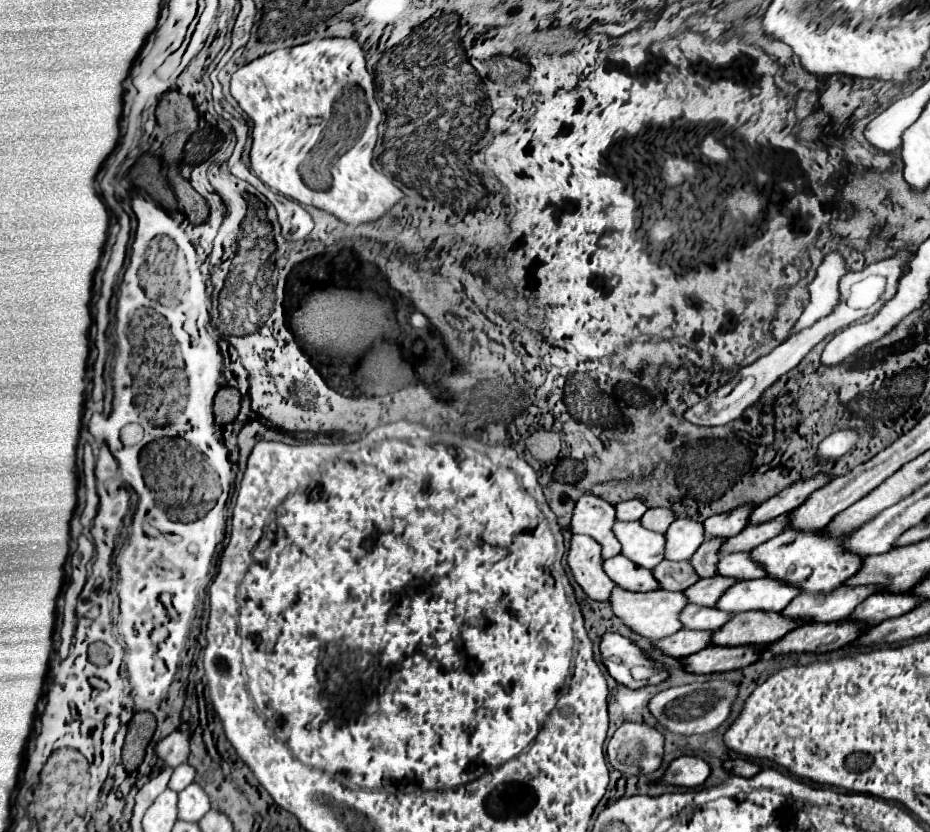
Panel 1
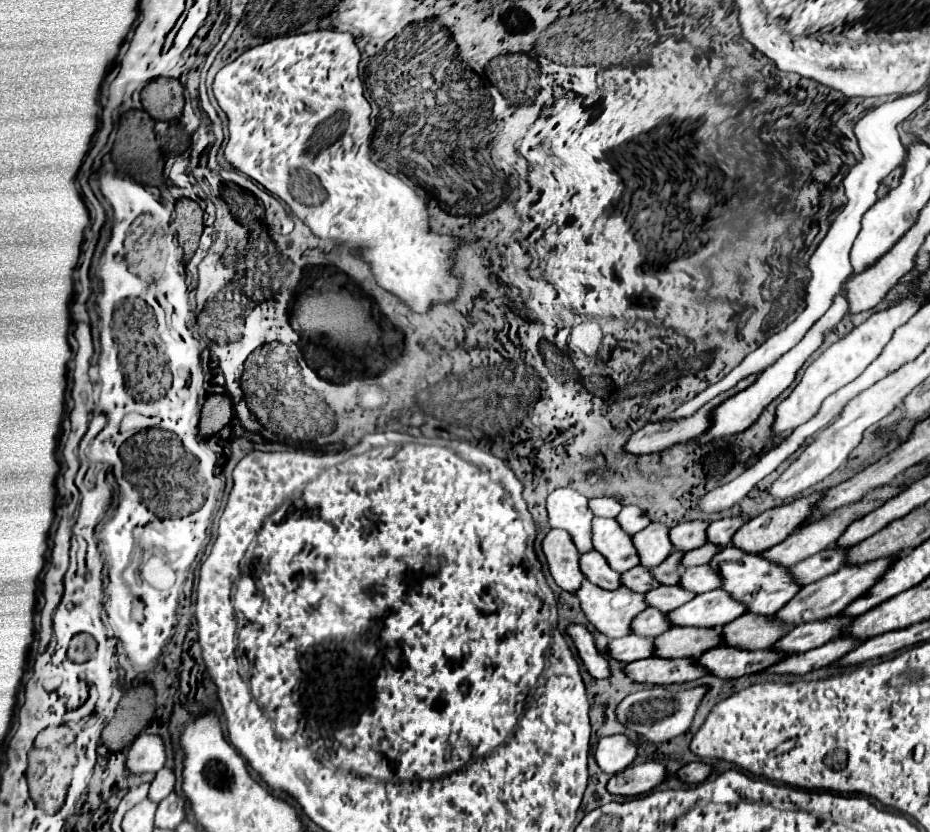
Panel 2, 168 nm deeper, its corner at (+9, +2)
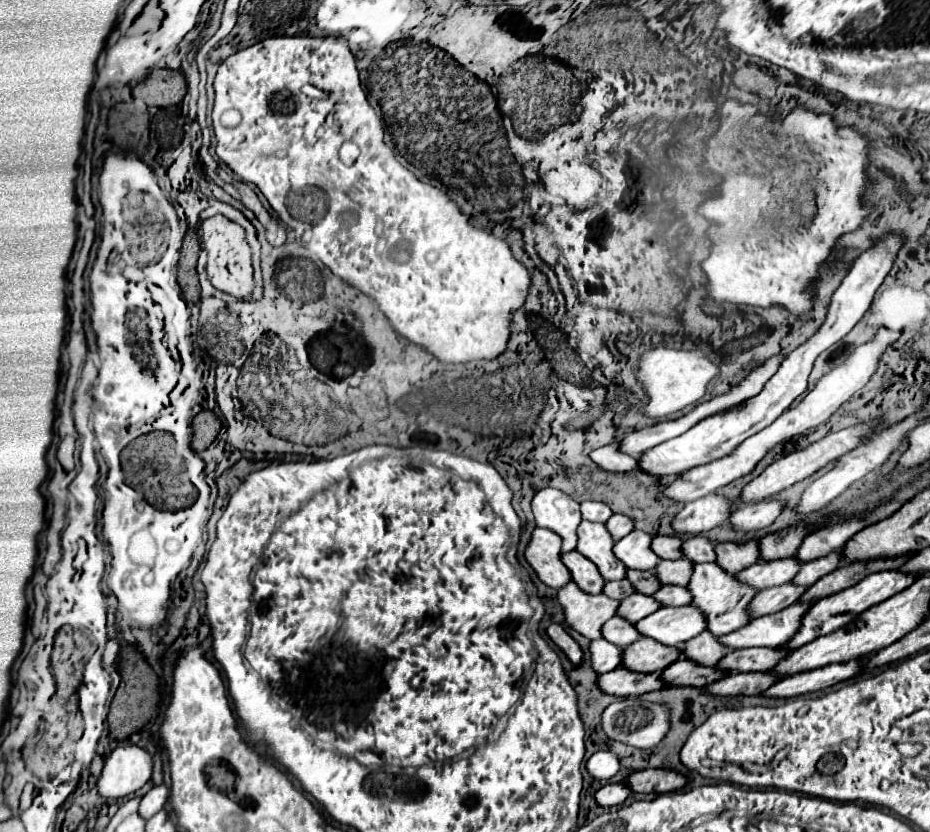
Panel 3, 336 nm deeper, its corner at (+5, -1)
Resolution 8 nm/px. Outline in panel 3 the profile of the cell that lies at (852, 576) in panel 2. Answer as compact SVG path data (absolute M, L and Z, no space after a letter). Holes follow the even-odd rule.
M815 601L795 603L787 609L781 609L771 615L757 617L743 629L723 635L719 641L729 649L747 649L747 647L779 647L787 643L803 623L805 613L815 605Z

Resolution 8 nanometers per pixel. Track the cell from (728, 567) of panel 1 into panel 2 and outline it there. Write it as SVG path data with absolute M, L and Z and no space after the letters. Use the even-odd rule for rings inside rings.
M703 564L703 566L685 568L683 574L681 574L679 586L683 590L691 590L693 594L703 594L707 590L719 588L721 578L719 578L719 574L715 574L715 570L711 570L707 564Z

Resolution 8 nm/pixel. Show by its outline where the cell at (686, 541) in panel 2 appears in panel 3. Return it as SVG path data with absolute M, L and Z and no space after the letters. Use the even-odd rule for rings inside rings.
M659 535L653 539L653 549L661 559L681 559L683 539L679 535Z

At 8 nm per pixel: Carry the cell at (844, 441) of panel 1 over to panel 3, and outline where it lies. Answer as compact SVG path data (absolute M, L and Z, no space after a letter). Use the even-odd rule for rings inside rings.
M763 499L759 503L753 505L745 505L741 509L737 509L731 515L731 525L739 531L757 531L757 529L765 529L769 527L785 509L785 501L779 499Z

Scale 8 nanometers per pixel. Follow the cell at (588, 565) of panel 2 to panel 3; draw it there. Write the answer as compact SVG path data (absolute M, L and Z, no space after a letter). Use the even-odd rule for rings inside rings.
M575 551L575 553L563 553L563 563L567 565L567 569L573 575L573 581L581 589L585 589L591 595L603 593L605 579L599 573L599 569L595 567L595 563L591 563L591 559L587 559L579 551Z

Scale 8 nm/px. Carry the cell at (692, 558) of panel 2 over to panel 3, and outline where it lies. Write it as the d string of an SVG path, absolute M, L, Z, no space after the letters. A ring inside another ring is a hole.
M687 557L677 561L661 561L657 565L657 577L665 585L687 585L693 573L693 561Z

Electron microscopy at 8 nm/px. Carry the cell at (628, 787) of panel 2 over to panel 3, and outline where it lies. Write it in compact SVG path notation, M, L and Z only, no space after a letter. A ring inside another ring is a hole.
M609 783L609 785L601 787L595 793L595 799L597 799L597 803L601 807L615 807L615 805L621 805L623 801L627 801L631 795L633 795L633 791L627 789L627 785L623 785L623 783Z

